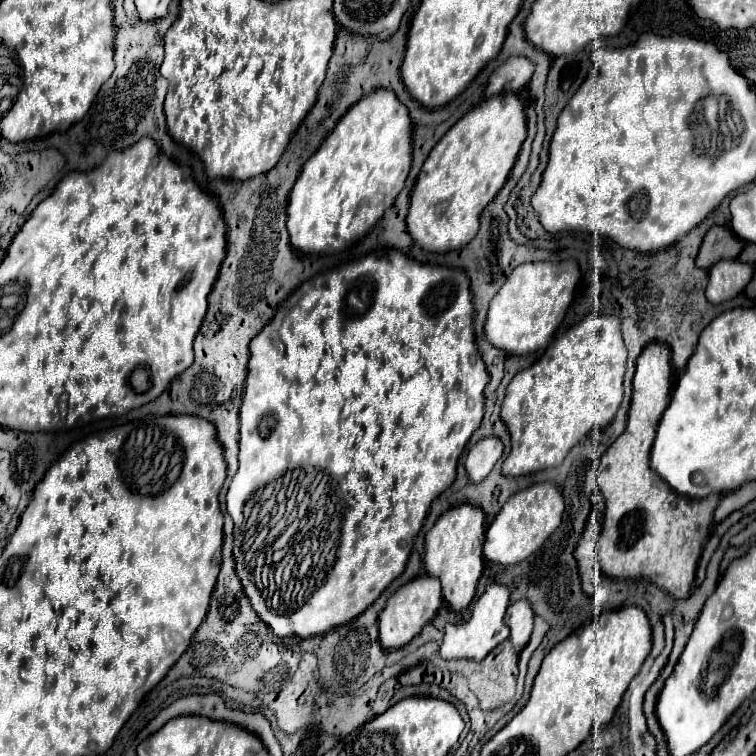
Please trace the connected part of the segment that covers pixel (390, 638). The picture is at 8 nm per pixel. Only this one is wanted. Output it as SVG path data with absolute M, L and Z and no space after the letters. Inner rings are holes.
M422 575L402 585L396 593L390 595L390 599L386 601L386 607L378 617L382 645L386 649L400 649L406 643L410 643L422 631L422 627L434 619L440 603L442 603L442 589L440 589L440 579L436 577Z

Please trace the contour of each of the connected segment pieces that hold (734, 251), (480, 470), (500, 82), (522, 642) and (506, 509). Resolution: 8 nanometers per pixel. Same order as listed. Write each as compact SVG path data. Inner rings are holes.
M710 227L704 235L700 253L696 257L696 265L702 269L710 269L720 259L736 259L744 249L744 241L738 239L728 227Z
M494 435L480 439L466 455L466 471L470 481L482 481L492 467L496 465L496 461L502 457L502 441Z
M510 57L490 75L486 97L492 97L502 91L522 89L530 81L532 71L534 71L534 63L528 57Z
M520 599L512 603L506 611L506 623L510 627L510 641L514 647L524 649L530 641L534 629L534 611L528 599Z
M538 483L512 495L494 521L488 525L484 541L484 557L500 565L514 565L538 551L544 541L558 529L564 513L564 497L556 483Z

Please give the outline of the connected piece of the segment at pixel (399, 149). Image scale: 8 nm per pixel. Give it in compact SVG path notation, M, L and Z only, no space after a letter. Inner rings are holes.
M376 89L334 127L332 135L306 161L288 203L290 243L302 253L344 249L362 239L394 205L412 161L412 119L390 89Z

